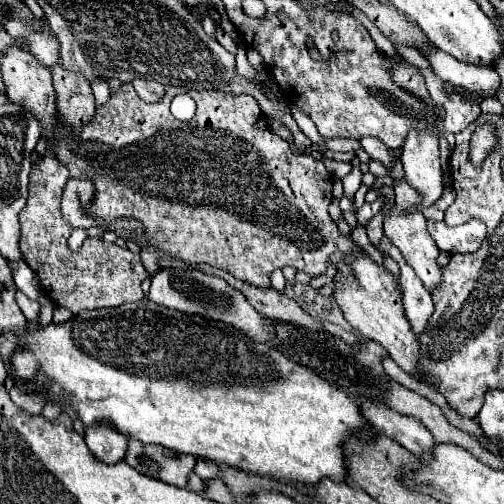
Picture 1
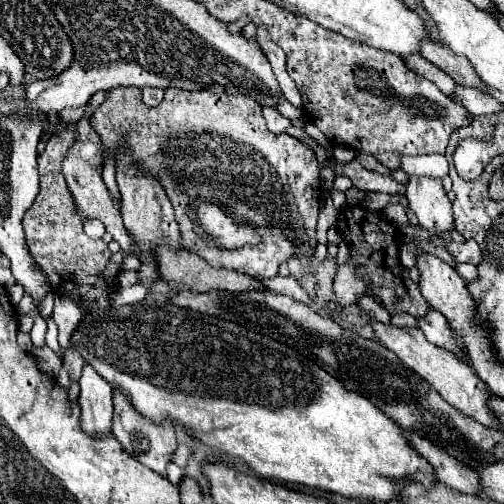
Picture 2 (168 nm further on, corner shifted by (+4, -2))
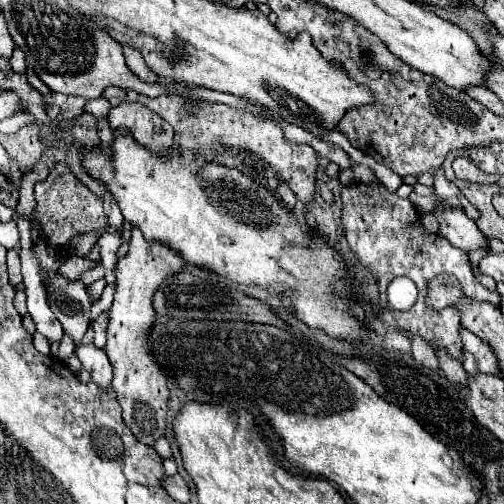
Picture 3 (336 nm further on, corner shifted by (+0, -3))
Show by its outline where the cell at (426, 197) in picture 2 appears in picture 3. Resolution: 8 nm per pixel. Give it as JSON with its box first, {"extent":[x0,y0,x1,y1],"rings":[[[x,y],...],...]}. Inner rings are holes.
{"extent":[434,200,488,252],"rings":[[[442,200],[436,204],[434,208],[434,216],[440,222],[440,234],[456,248],[470,252],[470,250],[478,250],[478,248],[486,248],[488,250],[488,240],[486,236],[482,236],[482,232],[476,228],[476,222],[472,218],[468,218],[462,210],[452,210],[446,208],[442,210]]]}

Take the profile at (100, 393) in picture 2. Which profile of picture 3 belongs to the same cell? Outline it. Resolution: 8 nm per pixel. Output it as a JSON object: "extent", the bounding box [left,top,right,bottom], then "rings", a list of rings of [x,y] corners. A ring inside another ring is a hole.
{"extent":[76,344,112,388],"rings":[[[78,344],[76,356],[82,362],[82,366],[92,374],[92,380],[106,388],[112,382],[112,364],[104,352],[104,348],[96,348],[94,344]]]}

